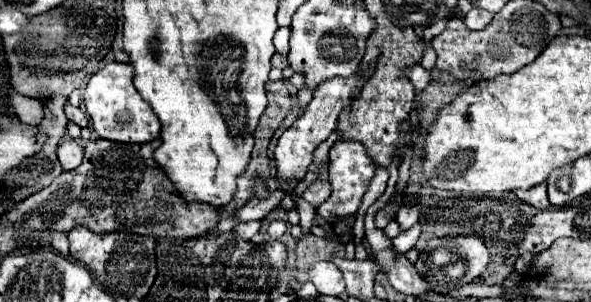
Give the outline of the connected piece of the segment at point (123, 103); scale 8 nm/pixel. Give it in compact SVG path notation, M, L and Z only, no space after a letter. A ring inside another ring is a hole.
M107 63L93 73L85 87L83 101L91 125L101 139L117 143L149 143L159 137L161 123L153 115L151 105L133 87L133 69L127 63Z

